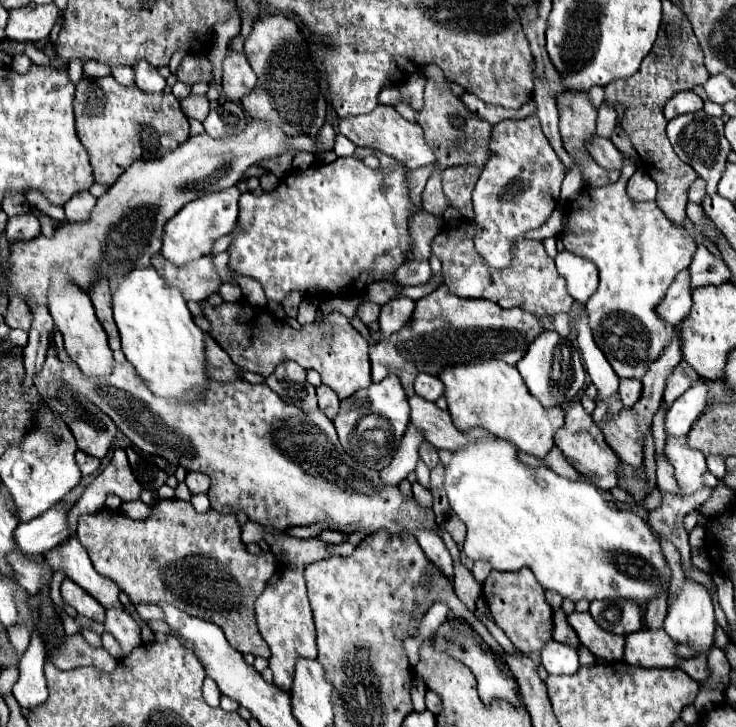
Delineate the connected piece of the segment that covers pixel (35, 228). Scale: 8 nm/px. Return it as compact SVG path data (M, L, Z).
M35 214L13 216L13 218L9 218L7 228L5 228L5 238L9 244L29 242L29 240L37 238L39 234L41 234L41 226L39 226L39 220L35 218Z

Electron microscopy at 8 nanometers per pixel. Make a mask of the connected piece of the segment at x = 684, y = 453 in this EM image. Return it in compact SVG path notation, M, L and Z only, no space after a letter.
M685 436L671 438L671 440L667 438L665 454L675 468L675 478L677 478L681 496L691 496L705 488L703 476L709 472L705 464L705 456L699 450L689 448Z

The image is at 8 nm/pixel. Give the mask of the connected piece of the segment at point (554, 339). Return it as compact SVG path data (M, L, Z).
M545 330L539 340L535 340L531 344L531 348L527 350L527 354L519 360L517 370L525 382L525 386L529 388L529 392L541 402L541 406L545 408L567 408L573 398L577 396L577 392L585 386L585 368L579 356L579 348L575 348L573 340L569 338L561 338L557 332Z

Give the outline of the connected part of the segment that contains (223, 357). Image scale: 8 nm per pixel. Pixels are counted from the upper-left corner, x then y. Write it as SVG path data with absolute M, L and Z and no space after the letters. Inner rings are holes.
M205 334L205 370L213 380L235 380L237 366L231 362L229 354L209 336Z

